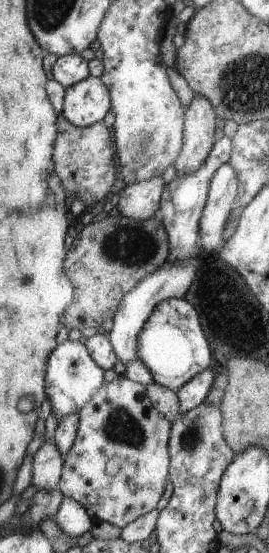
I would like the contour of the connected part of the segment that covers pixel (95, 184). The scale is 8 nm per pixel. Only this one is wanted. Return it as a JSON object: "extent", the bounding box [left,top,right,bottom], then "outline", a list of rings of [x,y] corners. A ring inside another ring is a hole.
{"extent":[52,113,116,207],"outline":[[[60,113],[56,121],[56,139],[52,145],[52,161],[54,173],[62,181],[64,193],[68,197],[80,199],[90,207],[93,203],[103,199],[110,191],[116,179],[114,167],[114,151],[112,151],[112,138],[110,129],[104,125],[102,119],[86,127],[70,125]]]}

